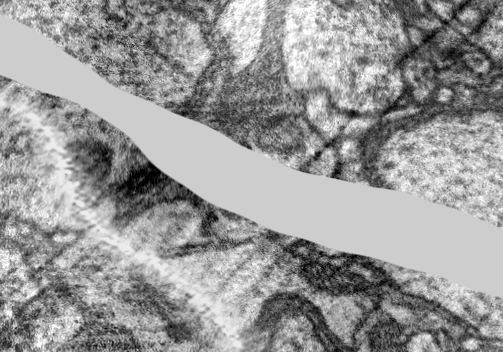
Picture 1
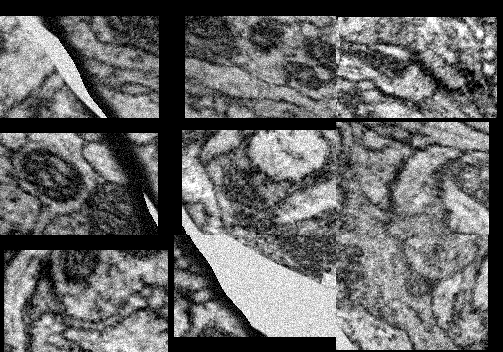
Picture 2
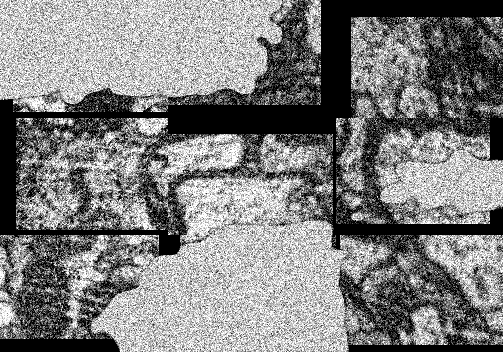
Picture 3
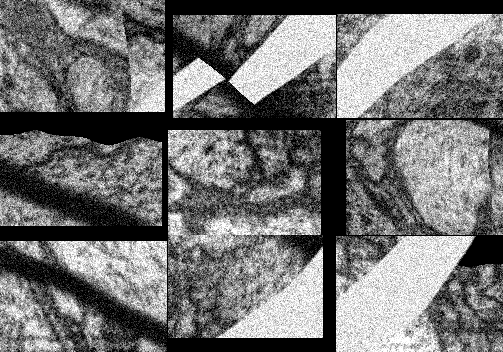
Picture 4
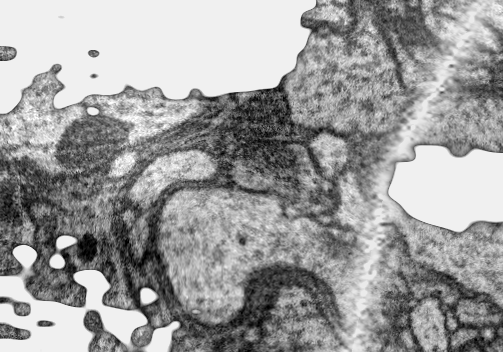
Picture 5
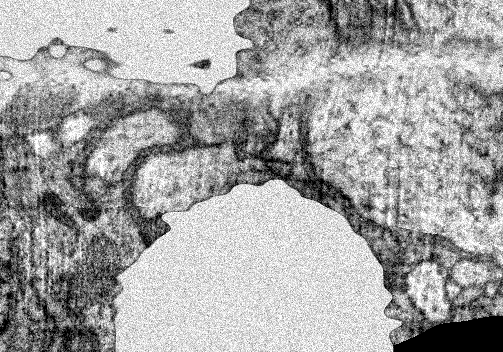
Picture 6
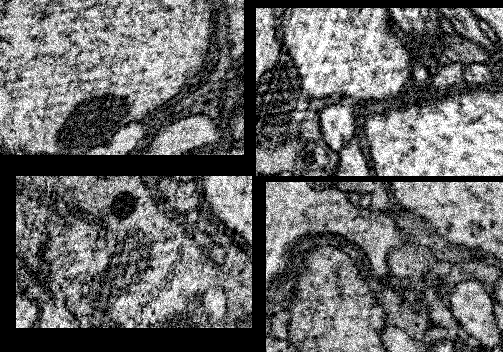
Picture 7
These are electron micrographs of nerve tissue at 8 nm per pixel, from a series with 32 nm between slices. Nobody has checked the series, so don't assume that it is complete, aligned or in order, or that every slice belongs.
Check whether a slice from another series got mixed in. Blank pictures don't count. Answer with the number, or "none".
2

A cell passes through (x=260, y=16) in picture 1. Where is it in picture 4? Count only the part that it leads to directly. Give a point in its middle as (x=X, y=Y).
(x=90, y=88)

